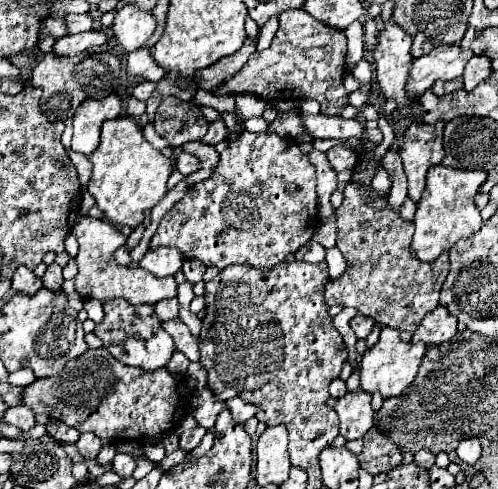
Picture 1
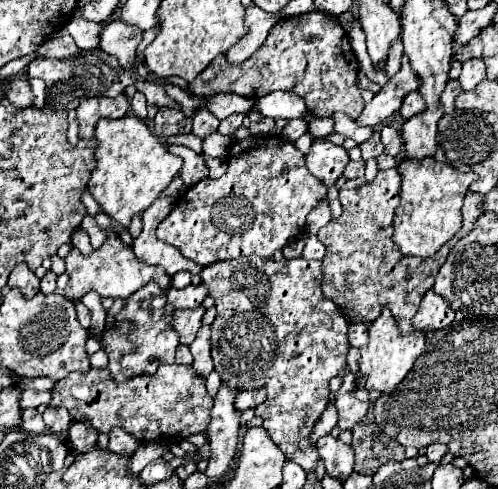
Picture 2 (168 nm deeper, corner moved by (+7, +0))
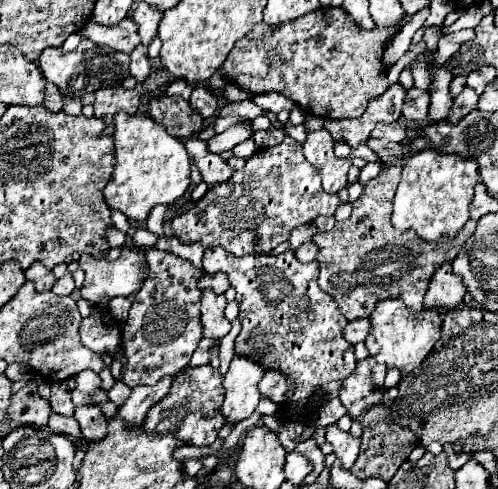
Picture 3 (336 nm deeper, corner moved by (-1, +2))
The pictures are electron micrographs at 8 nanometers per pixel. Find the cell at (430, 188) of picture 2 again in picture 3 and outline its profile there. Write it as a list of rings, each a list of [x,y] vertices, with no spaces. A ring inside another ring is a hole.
[[[434,148],[412,154],[402,170],[402,180],[394,198],[392,226],[400,230],[414,228],[428,242],[438,242],[442,236],[456,236],[470,218],[470,202],[478,184],[478,164],[474,160],[444,154]]]

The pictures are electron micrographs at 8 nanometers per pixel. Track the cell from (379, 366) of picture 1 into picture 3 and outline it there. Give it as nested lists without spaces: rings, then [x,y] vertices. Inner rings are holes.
[[[380,300],[370,314],[370,334],[366,336],[364,344],[370,352],[370,356],[376,362],[386,364],[388,368],[398,368],[402,370],[402,376],[412,372],[420,362],[430,354],[434,344],[440,338],[440,328],[442,328],[442,318],[436,308],[424,308],[422,312],[412,312],[404,306],[402,300]]]

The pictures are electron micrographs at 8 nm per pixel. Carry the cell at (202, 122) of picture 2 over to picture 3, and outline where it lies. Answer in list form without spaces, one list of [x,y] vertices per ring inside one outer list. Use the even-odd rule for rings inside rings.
[[[200,84],[200,86],[194,88],[194,92],[190,96],[190,106],[200,116],[204,116],[206,120],[210,120],[216,114],[216,110],[218,110],[218,96],[210,88],[206,88],[204,84]]]

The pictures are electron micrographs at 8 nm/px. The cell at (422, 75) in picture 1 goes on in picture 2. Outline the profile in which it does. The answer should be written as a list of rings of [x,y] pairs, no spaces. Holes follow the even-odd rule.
[[[403,54],[400,72],[386,86],[382,86],[382,90],[372,98],[372,102],[364,106],[356,122],[360,126],[382,124],[388,116],[400,110],[400,102],[404,100],[404,96],[418,88],[420,88],[420,78],[416,78],[416,72],[410,68],[408,57]]]

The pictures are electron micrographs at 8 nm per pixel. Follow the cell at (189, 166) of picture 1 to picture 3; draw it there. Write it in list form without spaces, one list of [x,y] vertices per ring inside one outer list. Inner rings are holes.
[[[190,138],[190,140],[186,140],[186,150],[188,150],[192,162],[198,166],[202,180],[206,184],[212,186],[212,184],[220,184],[220,182],[232,178],[234,170],[218,154],[208,152],[206,142],[202,142],[198,138]]]

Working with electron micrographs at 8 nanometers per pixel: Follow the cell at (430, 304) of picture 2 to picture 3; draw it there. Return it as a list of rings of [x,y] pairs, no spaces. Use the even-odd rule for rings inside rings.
[[[444,262],[430,280],[428,292],[424,296],[424,306],[438,310],[442,310],[442,306],[448,306],[450,310],[454,310],[460,308],[464,294],[464,282],[452,272],[452,262]]]

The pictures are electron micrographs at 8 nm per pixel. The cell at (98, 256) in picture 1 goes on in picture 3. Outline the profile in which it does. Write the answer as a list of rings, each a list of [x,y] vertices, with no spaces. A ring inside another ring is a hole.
[[[122,248],[118,260],[96,260],[90,254],[80,256],[80,268],[86,272],[84,286],[80,288],[80,296],[92,304],[98,304],[102,298],[114,296],[132,296],[140,288],[140,280],[144,276],[144,254],[146,250],[130,250]]]

